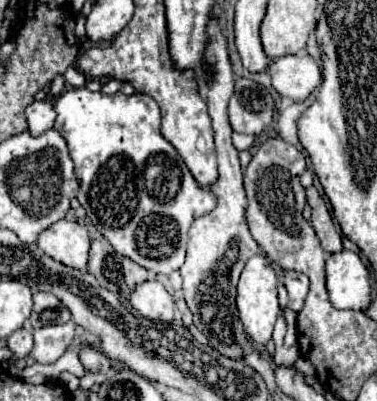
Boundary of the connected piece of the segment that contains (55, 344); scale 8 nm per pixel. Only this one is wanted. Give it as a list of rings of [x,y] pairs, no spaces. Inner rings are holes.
[[[74,321],[34,329],[34,349],[30,355],[38,363],[54,363],[72,343],[74,329],[76,329]]]

